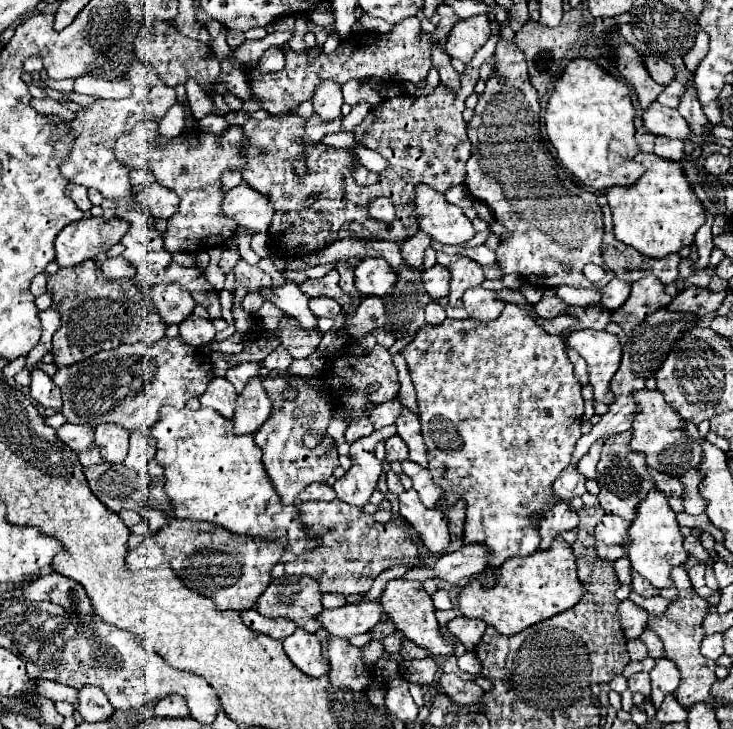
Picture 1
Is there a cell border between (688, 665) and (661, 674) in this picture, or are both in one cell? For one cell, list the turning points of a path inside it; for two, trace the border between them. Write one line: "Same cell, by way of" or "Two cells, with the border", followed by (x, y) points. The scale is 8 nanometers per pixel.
Two cells, with the border (665, 658), (667, 658), (667, 660), (670, 660), (672, 663), (675, 663), (676, 667), (679, 669), (680, 672), (680, 684), (674, 694)

